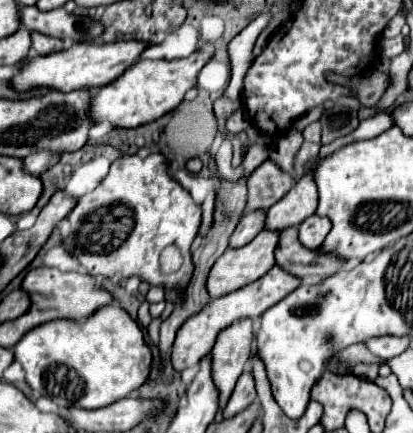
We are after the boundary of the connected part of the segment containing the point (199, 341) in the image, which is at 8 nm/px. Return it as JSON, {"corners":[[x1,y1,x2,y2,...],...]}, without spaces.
{"corners":[[275,265,261,279,257,279,257,281,241,287,239,291,223,295,223,299,213,299,211,303,207,303,207,307,203,307,203,311,199,311,191,319,187,319,181,325,181,329,177,331,177,339,175,339,173,351,171,351,173,367,177,371,183,371,183,369,195,365,197,361,203,359,203,355,207,355,213,349,213,343,215,343,219,331,227,329,229,325,233,325,233,323,237,323,241,319,253,319,253,317,263,315,263,311,267,311,269,307,273,307,275,303,279,303,283,297,287,297,297,287,299,287,299,279]]}

